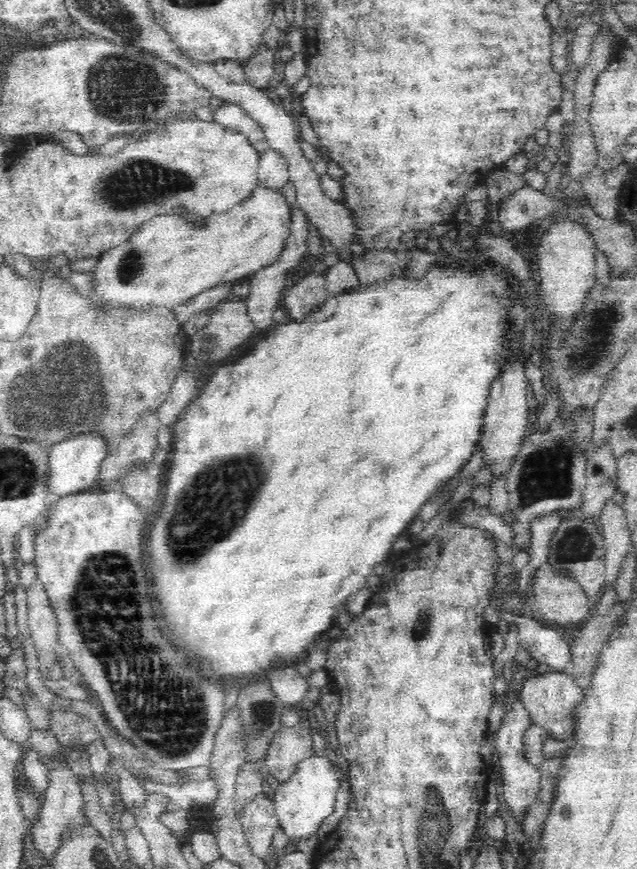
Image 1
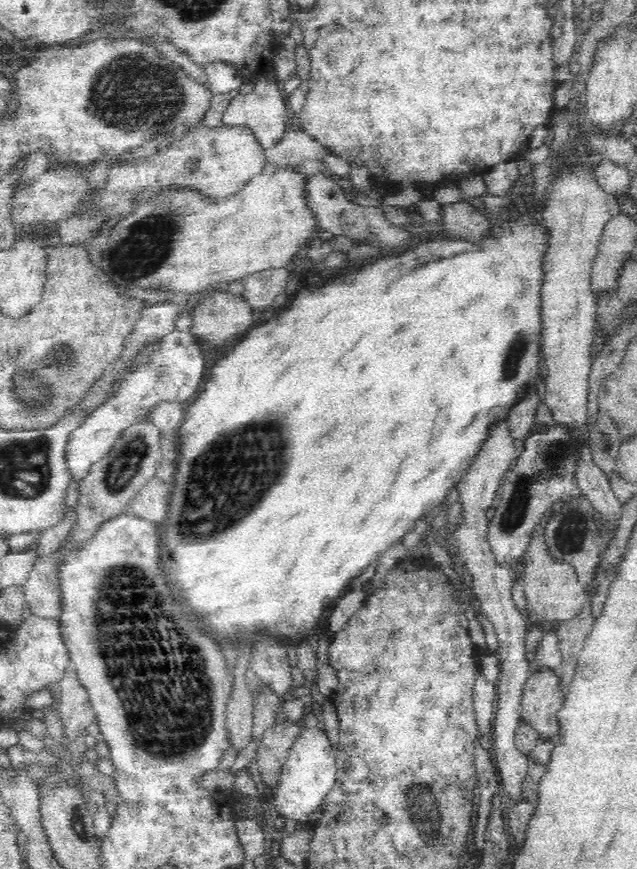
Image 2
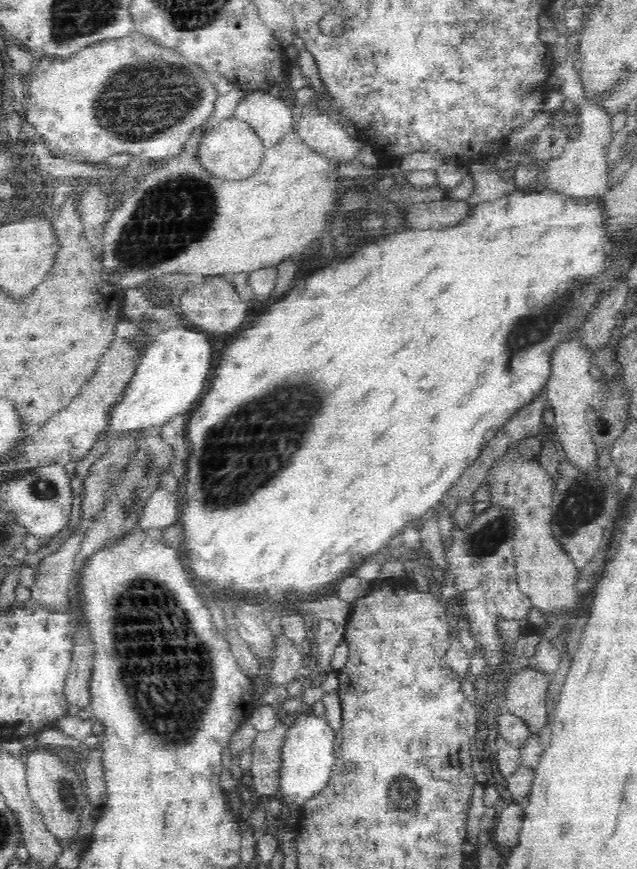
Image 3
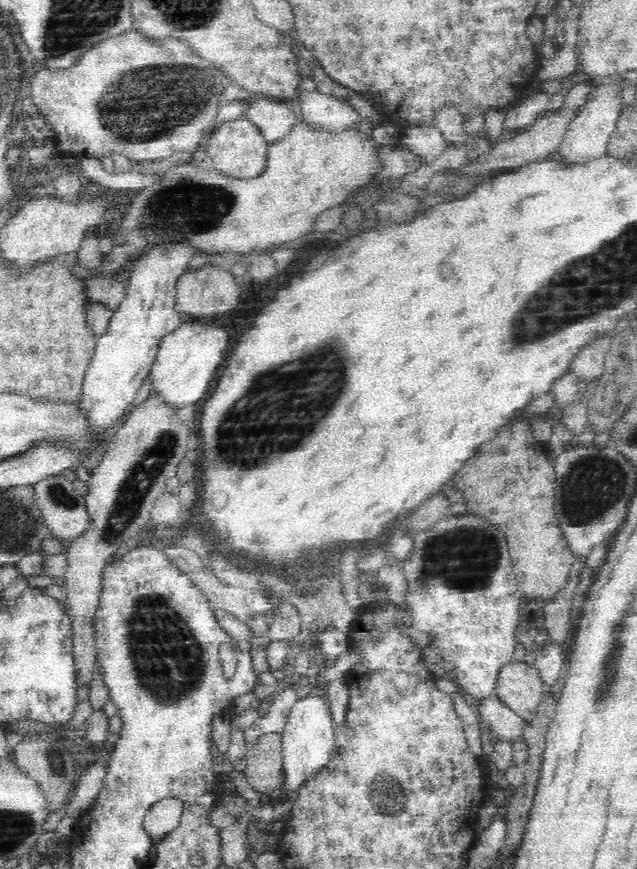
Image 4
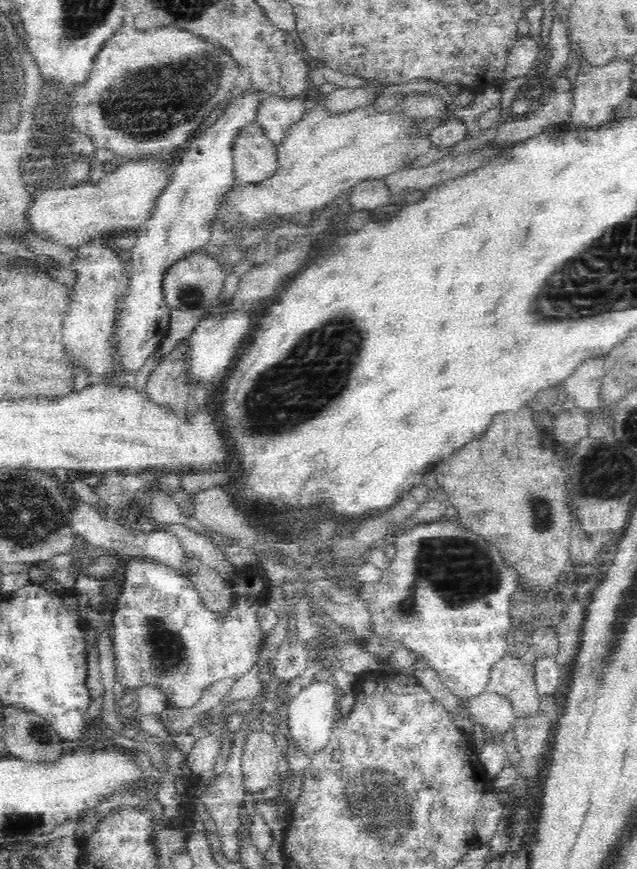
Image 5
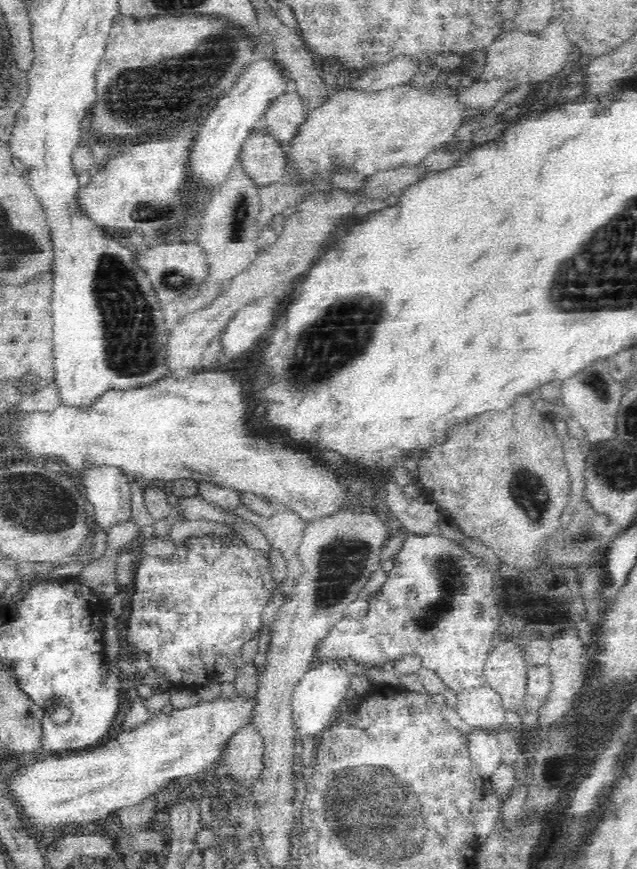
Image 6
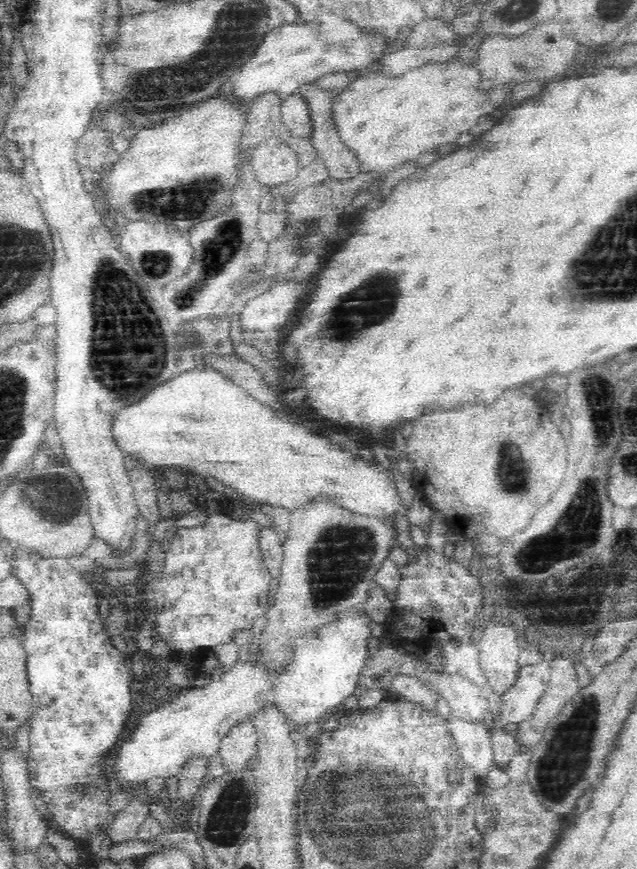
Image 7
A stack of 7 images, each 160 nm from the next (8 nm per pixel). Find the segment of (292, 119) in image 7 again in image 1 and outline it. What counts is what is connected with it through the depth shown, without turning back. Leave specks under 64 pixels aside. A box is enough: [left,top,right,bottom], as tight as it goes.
[214,102,270,154]

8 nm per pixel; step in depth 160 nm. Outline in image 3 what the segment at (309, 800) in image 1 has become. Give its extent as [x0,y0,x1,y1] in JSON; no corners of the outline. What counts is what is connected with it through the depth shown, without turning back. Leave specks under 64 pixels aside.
[279,708,335,807]

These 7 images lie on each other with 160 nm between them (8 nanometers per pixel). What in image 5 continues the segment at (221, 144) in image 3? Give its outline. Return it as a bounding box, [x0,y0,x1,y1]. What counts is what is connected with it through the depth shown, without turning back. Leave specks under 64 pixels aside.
[234,122,278,184]

